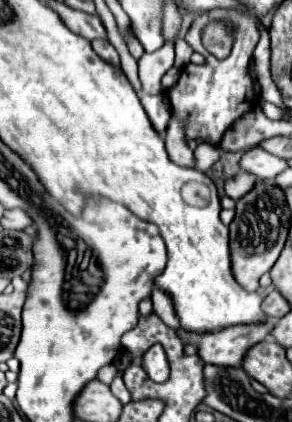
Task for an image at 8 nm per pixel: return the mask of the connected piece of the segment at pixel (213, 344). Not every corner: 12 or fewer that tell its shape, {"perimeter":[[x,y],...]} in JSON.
{"perimeter":[[276,319],[232,325],[216,333],[184,333],[204,363],[240,365],[248,347],[264,341]]}

